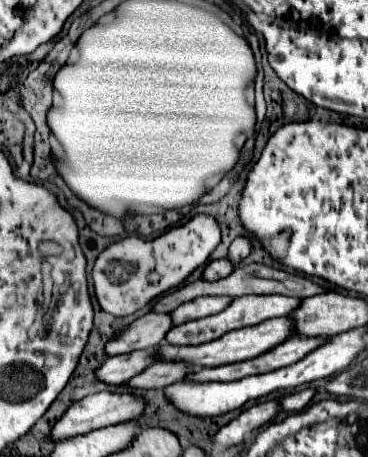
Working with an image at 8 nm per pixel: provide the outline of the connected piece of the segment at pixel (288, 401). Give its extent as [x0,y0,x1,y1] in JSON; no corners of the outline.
[280,388,316,412]

